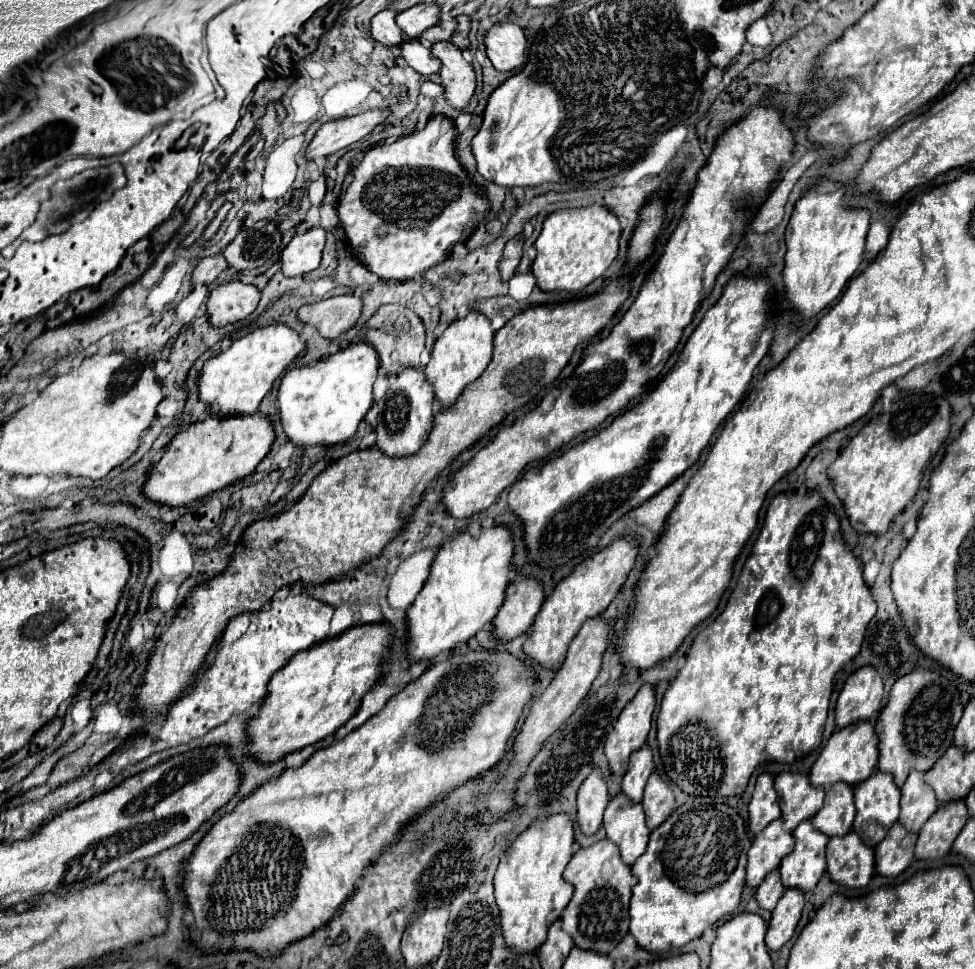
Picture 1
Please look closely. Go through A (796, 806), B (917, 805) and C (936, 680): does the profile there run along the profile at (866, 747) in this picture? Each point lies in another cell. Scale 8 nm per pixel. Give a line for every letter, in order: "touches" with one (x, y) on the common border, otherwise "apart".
A: touches (814, 784)
B: apart
C: touches (877, 745)

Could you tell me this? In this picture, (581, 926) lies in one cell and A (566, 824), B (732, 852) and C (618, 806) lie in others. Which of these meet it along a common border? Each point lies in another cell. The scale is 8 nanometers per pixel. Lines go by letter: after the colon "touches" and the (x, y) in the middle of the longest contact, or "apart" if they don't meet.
A: touches (568, 883)
B: touches (630, 896)
C: touches (619, 851)

